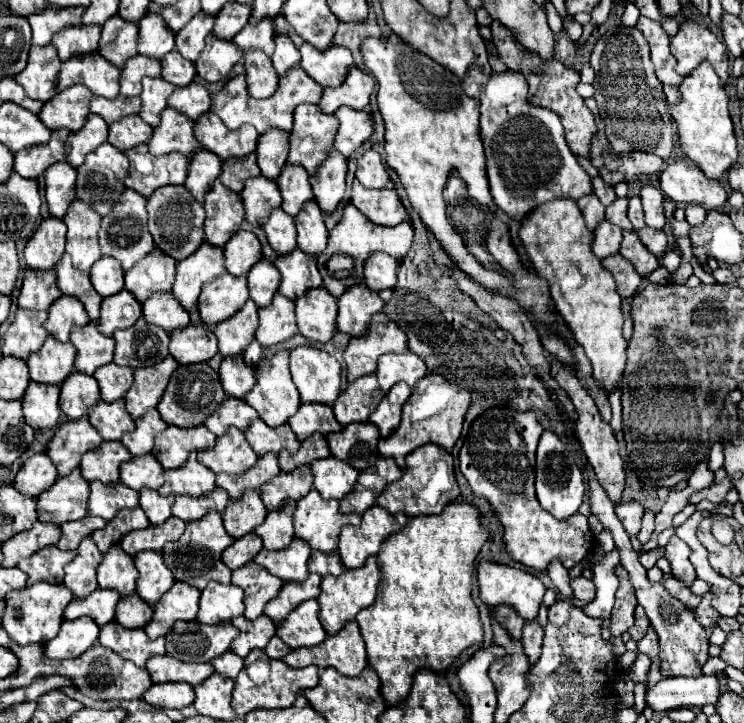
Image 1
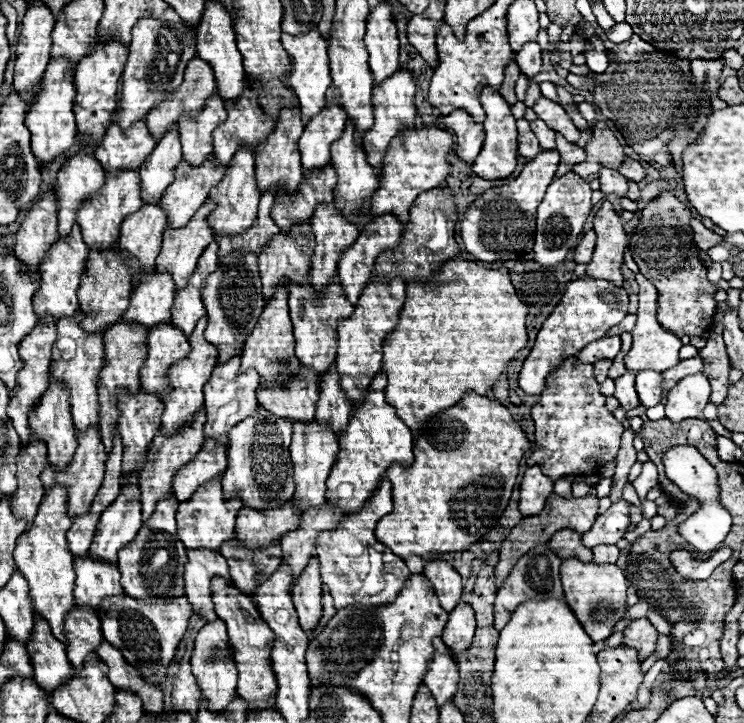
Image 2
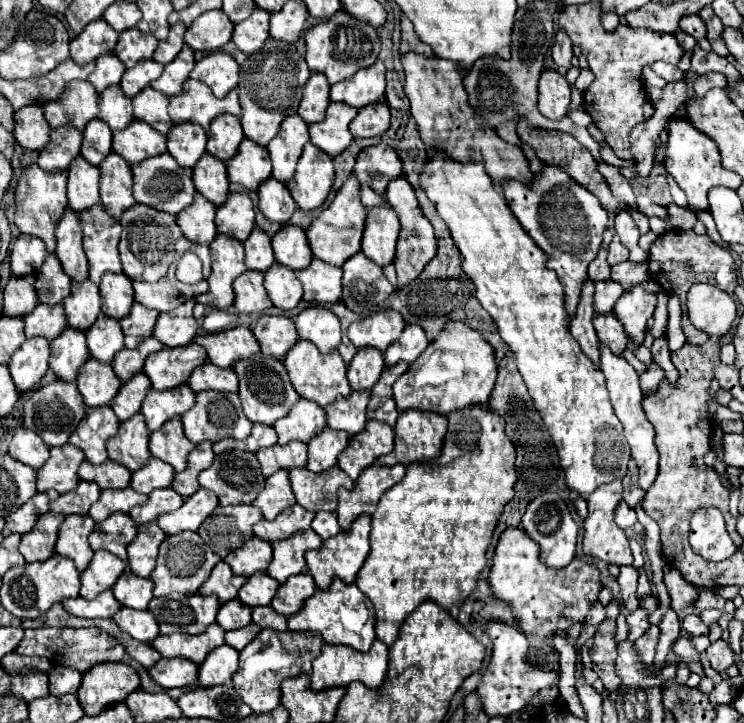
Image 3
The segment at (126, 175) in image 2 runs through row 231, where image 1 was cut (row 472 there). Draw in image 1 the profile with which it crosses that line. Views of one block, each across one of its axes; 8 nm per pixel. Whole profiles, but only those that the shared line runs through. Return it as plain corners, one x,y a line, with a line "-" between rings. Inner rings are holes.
102,442
96,452
84,454
80,470
88,482
100,480
102,484
112,484
118,482
120,466
128,460
132,460
132,454
122,442

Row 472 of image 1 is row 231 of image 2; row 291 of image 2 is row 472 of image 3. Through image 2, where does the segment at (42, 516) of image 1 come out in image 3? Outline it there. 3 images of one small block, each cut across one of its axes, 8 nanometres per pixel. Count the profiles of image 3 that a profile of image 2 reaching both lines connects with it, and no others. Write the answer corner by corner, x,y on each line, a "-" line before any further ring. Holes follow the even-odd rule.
70,444
50,448
50,458
38,470
38,492
46,492
50,488
54,488
58,494
72,492
80,482
78,468
84,458
84,452
72,448

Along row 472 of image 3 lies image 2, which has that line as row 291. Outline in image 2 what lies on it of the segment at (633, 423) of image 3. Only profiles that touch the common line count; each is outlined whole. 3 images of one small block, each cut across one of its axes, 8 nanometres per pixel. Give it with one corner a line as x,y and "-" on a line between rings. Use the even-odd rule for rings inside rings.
636,274
636,282
640,284
640,294
638,294
638,320
636,326
632,330
632,348
626,354
626,368
628,370
654,370
654,372
664,372
666,368
672,368
680,362
678,350
682,348
680,338
676,338
674,334
666,332
658,322
656,322
656,288
650,284
650,280
646,280
642,274

